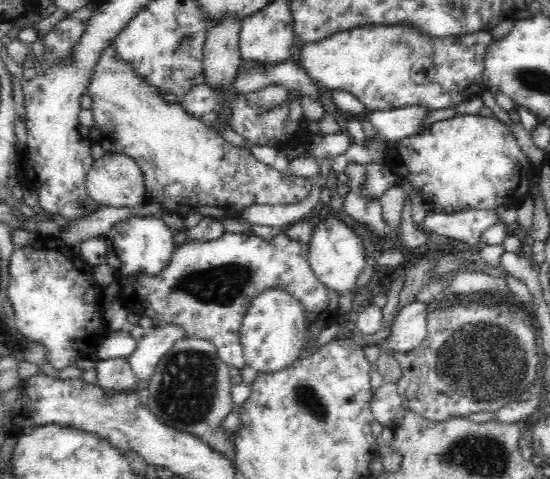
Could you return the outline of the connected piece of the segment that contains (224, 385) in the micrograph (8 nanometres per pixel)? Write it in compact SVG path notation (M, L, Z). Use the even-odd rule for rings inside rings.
M183 339L177 342L158 363L149 381L147 407L163 425L196 436L222 458L235 463L235 435L223 428L225 418L238 407L231 398L234 371L218 356L210 340Z

